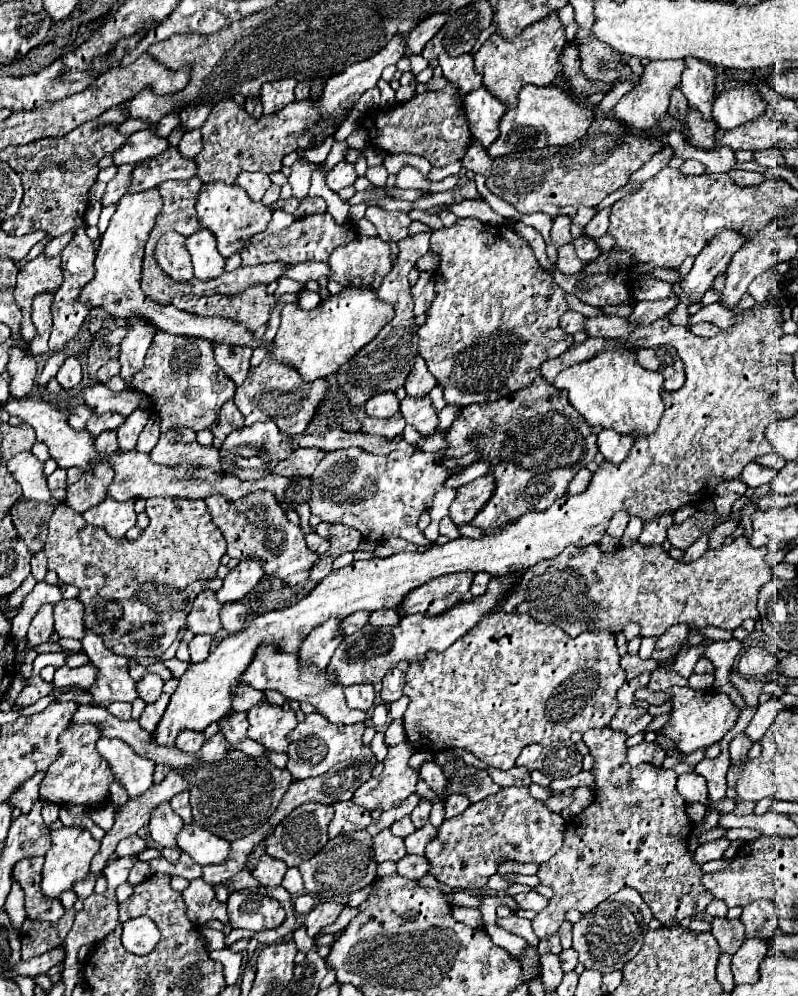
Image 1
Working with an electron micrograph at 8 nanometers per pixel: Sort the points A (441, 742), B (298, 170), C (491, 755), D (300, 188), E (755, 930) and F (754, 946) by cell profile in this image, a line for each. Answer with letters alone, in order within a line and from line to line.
A C
B D
E
F

